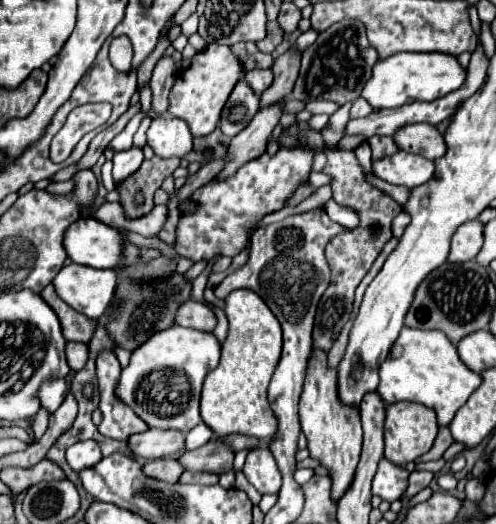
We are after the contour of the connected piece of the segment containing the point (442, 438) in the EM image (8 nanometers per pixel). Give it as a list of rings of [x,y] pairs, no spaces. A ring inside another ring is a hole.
[[[447,426],[440,427],[434,444],[430,449],[430,453],[422,455],[422,457],[420,457],[420,461],[430,461],[430,459],[442,458],[444,452],[453,442],[454,439],[451,436],[449,428]]]

